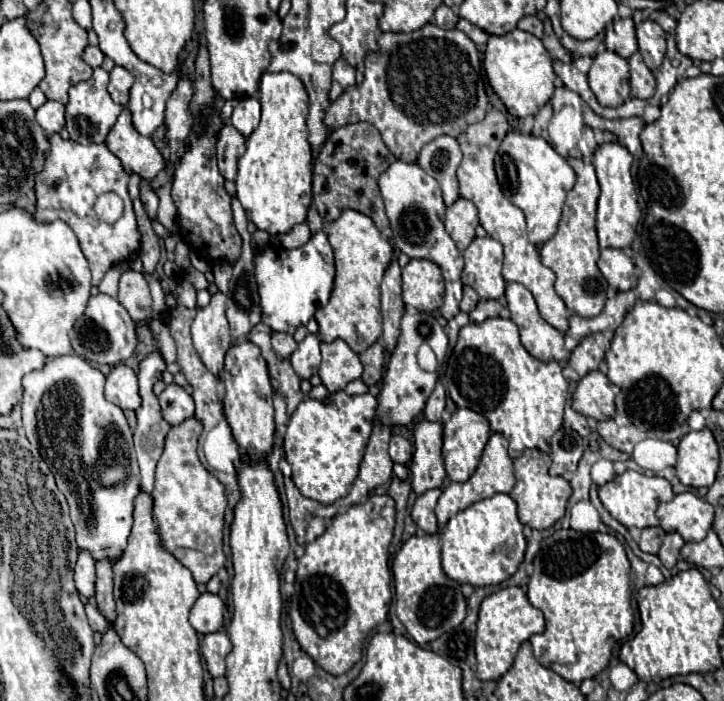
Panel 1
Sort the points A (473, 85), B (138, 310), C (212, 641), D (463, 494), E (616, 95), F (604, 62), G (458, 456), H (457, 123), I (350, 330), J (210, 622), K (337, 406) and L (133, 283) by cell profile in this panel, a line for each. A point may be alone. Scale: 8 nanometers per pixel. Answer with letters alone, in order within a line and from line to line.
A H
B L
C
D
E F
G
I
J
K

